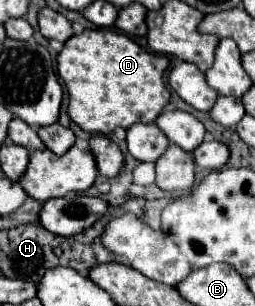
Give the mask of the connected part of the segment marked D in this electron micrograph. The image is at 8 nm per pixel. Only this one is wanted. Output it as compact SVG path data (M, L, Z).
M86 29L80 35L72 35L58 55L58 75L66 83L70 95L70 119L90 133L112 133L116 127L128 129L134 123L154 123L170 101L170 91L164 83L168 65L170 59L166 55L148 53L124 33L112 29Z

